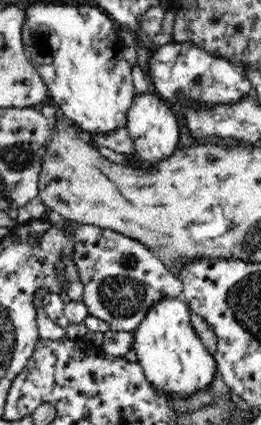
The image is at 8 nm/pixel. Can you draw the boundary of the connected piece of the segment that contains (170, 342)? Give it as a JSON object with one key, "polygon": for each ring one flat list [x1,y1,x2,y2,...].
{"polygon":[[182,298,162,300,154,306,133,332,133,349,145,372,145,380,161,396,169,400,184,400,212,388,217,363,191,325,192,312]]}

